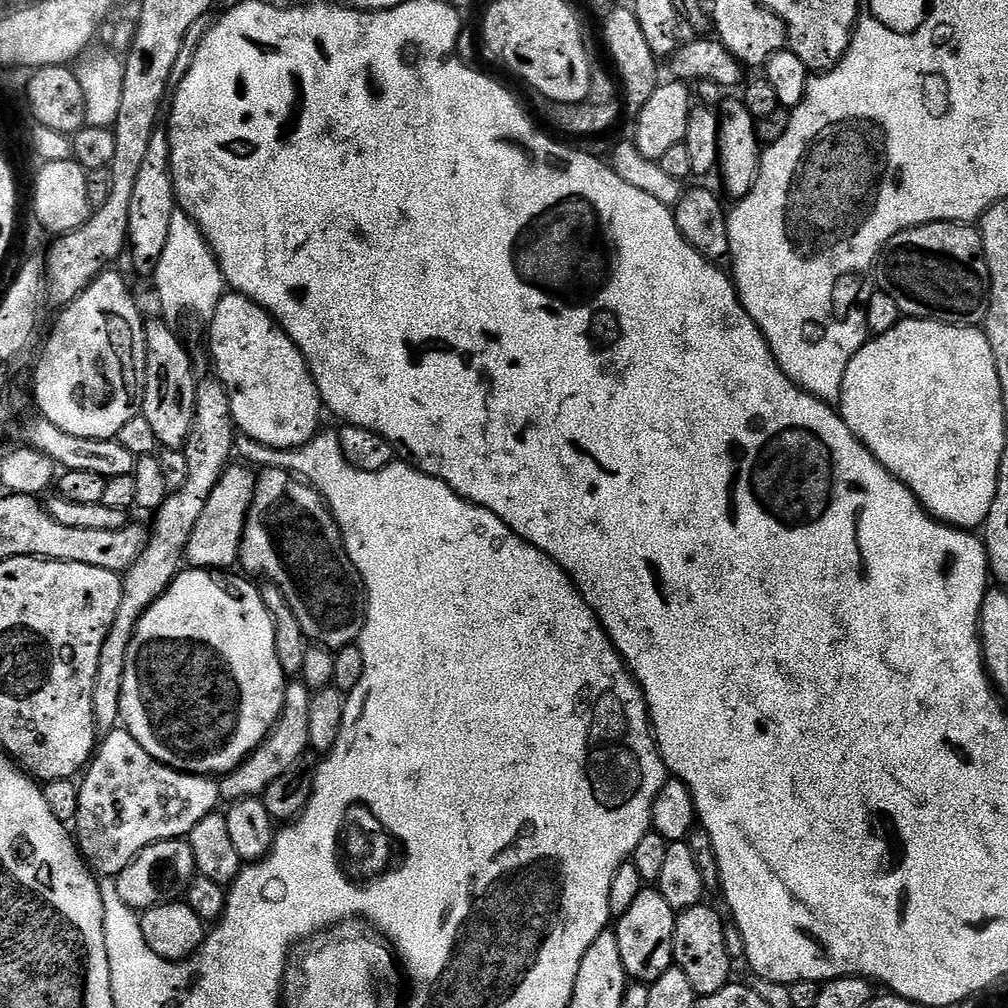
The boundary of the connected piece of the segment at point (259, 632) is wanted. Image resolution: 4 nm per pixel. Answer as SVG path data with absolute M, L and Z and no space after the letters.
M184 570L174 578L174 582L146 610L146 614L138 622L134 638L130 642L130 650L126 654L126 674L122 682L122 706L120 707L120 719L123 727L158 762L162 762L171 768L177 768L180 772L192 772L195 776L211 776L223 778L229 772L233 772L250 753L272 732L272 727L278 722L278 718L284 709L284 690L286 677L282 666L278 662L278 650L276 649L276 635L274 634L274 622L270 610L260 597L259 587L232 588L219 584L213 573L208 570Z

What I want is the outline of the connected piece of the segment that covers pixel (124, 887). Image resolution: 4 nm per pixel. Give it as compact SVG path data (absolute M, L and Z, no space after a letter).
M181 838L163 840L142 850L142 854L138 854L138 858L134 858L134 862L130 862L130 866L126 866L126 870L115 877L115 882L121 902L131 908L143 910L179 901L197 875L194 850L187 839Z

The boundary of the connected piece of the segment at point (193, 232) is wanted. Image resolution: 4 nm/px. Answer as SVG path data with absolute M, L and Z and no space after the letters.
M177 210L170 218L170 238L166 238L166 250L156 267L155 280L156 292L164 307L163 315L172 322L176 322L179 316L188 320L211 321L218 302L226 295L223 270L215 252L200 233L200 227L183 210Z

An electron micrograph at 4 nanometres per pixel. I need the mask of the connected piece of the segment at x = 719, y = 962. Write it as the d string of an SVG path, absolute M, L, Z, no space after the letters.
M704 902L677 915L672 959L675 967L680 968L686 978L690 978L690 986L694 986L697 997L718 994L718 990L725 988L733 979L734 959L726 950L725 923L725 917L707 908Z

